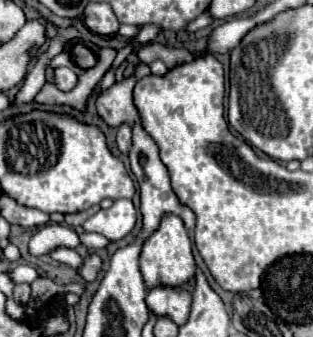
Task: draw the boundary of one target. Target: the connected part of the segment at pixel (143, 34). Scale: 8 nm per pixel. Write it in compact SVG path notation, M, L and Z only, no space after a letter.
M144 25L137 35L135 42L139 45L143 45L144 43L149 43L155 39L155 37L163 30L156 25Z

